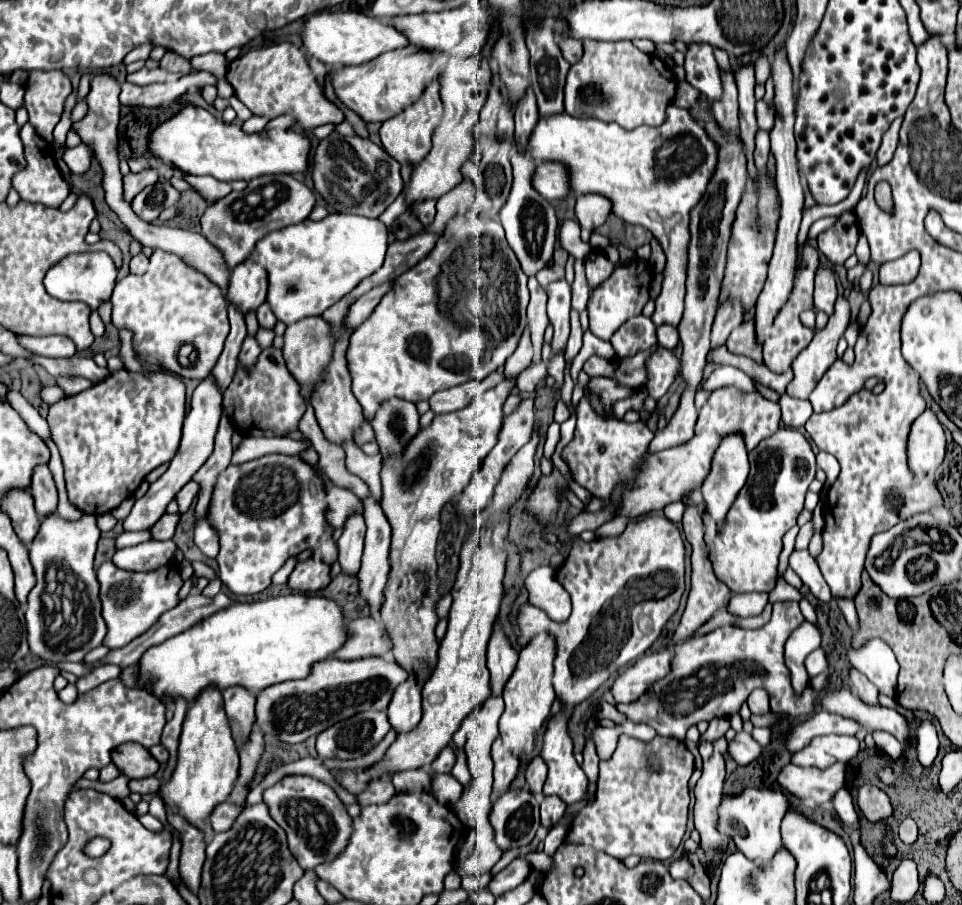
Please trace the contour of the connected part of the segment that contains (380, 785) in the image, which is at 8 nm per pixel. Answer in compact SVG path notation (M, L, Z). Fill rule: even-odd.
M377 780L373 784L369 784L361 794L357 794L357 802L359 806L369 806L369 804L383 804L385 800L389 800L395 794L391 780Z

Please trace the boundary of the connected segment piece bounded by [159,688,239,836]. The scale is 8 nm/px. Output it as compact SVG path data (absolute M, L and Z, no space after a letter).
M205 688L205 692L201 692L201 696L197 696L197 700L187 710L177 750L177 764L171 778L161 784L159 796L163 798L165 808L175 810L183 820L207 836L213 832L209 824L213 808L229 798L237 776L239 754L223 710L223 696L217 688Z

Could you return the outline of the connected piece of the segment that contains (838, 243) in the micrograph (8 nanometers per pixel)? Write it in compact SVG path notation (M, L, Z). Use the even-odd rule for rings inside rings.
M845 212L839 216L835 226L817 236L817 246L827 260L843 264L855 252L857 238L859 238L857 218L853 212Z

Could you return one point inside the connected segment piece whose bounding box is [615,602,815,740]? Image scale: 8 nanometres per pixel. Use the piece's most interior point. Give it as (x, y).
(679, 700)

